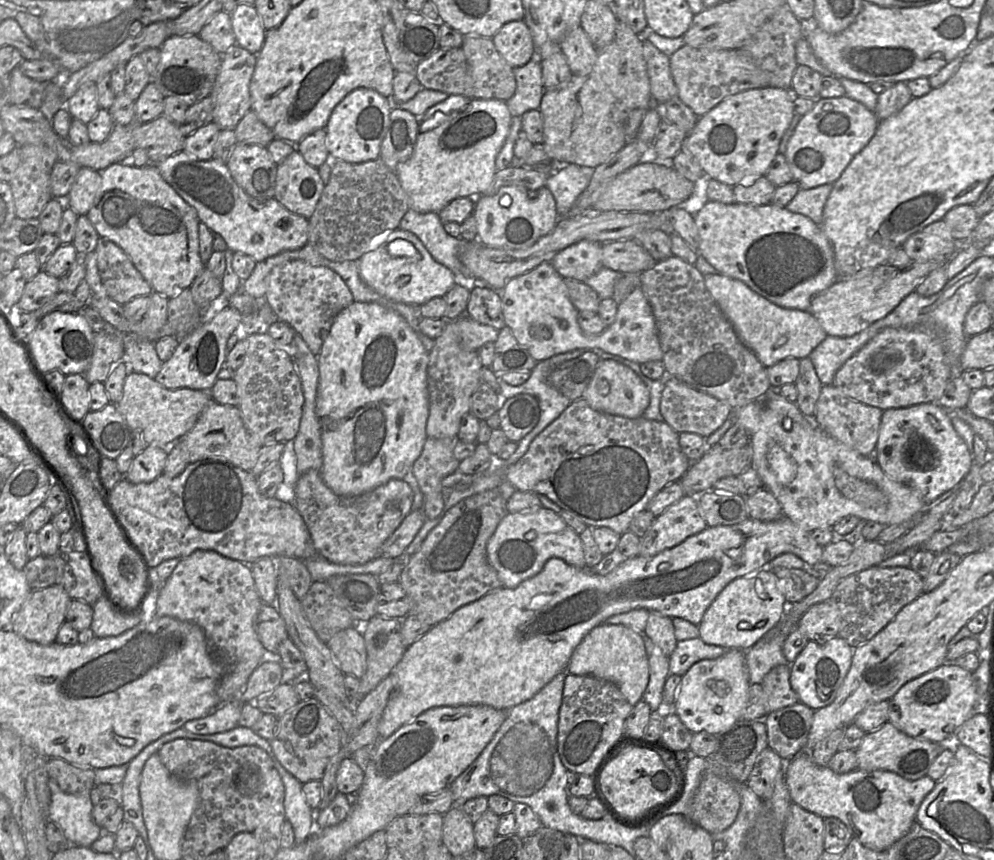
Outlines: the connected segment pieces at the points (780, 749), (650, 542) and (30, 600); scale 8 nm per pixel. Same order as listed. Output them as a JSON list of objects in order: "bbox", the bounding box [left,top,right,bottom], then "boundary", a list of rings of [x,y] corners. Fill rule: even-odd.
[{"bbox":[765,702,814,760],"boundary":[[[797,702],[765,717],[768,747],[783,760],[790,760],[806,746],[814,710]]]},{"bbox":[639,495,706,556],"boundary":[[[685,495],[655,518],[648,531],[640,538],[639,555],[654,556],[706,527],[698,497]]]},{"bbox":[9,584,71,645],"boundary":[[[58,584],[32,590],[9,627],[29,641],[50,645],[56,641],[71,601],[64,587]]]}]

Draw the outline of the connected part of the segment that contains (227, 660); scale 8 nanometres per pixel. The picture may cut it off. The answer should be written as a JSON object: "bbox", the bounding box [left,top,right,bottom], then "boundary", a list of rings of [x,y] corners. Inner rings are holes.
{"bbox":[156,550,268,705],"boundary":[[[196,550],[182,558],[160,591],[156,616],[170,616],[196,624],[203,630],[211,655],[222,667],[222,677],[217,688],[220,705],[227,701],[240,700],[250,675],[268,657],[255,630],[255,621],[262,604],[251,568],[210,550]]]}

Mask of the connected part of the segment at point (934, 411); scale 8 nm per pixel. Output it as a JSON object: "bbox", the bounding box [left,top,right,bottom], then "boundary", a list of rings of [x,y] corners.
{"bbox":[873,402,972,503],"boundary":[[[937,402],[884,410],[873,458],[888,477],[918,491],[925,503],[952,489],[971,471],[972,466],[971,452],[955,431],[948,411]]]}

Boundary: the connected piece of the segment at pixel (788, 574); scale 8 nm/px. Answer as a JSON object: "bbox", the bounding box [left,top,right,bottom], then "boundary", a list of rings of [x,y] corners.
{"bbox":[772,567,820,604],"boundary":[[[776,567],[772,569],[778,579],[778,589],[784,595],[787,604],[798,602],[812,593],[820,578],[805,569]]]}

